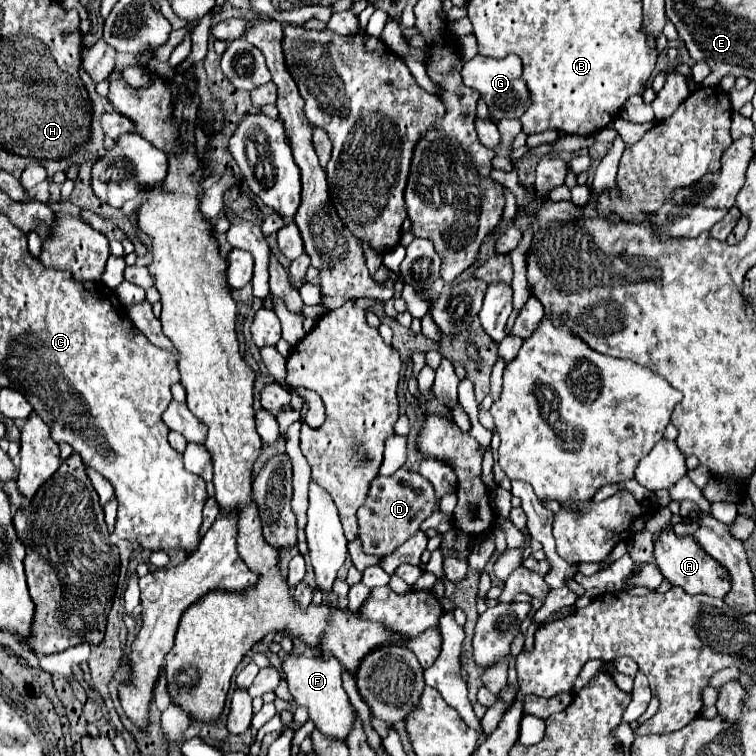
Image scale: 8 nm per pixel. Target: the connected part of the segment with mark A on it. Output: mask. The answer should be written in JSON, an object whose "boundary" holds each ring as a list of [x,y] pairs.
{"boundary":[[[672,525],[670,529],[660,531],[656,543],[654,543],[654,561],[658,565],[658,569],[662,571],[662,575],[672,581],[674,585],[682,587],[686,593],[690,595],[698,595],[698,593],[706,593],[712,597],[726,597],[726,593],[730,591],[730,573],[724,565],[720,565],[716,559],[712,559],[692,535],[680,537],[674,533]]]}

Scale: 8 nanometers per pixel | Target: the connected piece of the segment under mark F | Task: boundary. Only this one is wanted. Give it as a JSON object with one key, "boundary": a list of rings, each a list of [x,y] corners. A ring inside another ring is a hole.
{"boundary":[[[288,655],[280,669],[284,673],[284,679],[288,681],[290,693],[296,699],[296,705],[308,709],[308,715],[310,715],[310,721],[314,721],[314,727],[328,737],[346,741],[356,721],[356,709],[352,707],[342,687],[342,663],[334,657],[314,661],[314,657],[310,655],[298,655],[298,657]]]}

